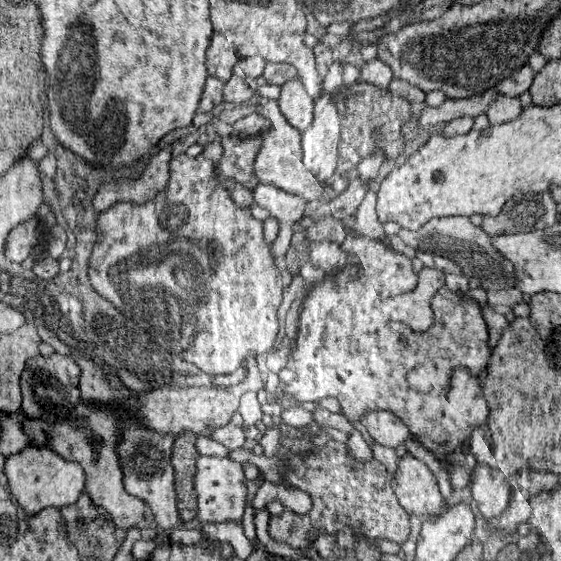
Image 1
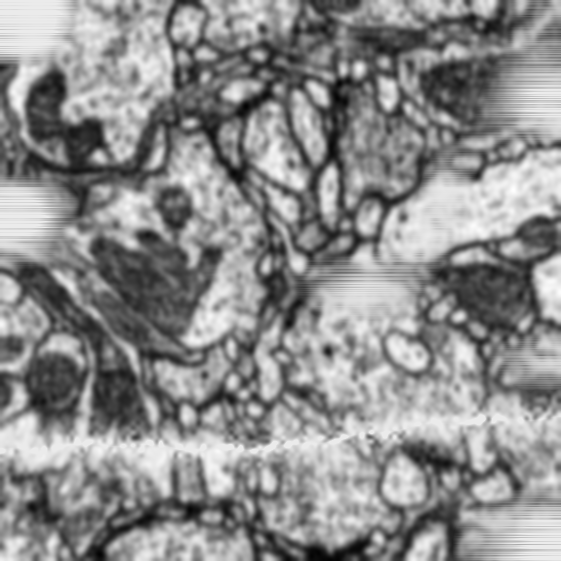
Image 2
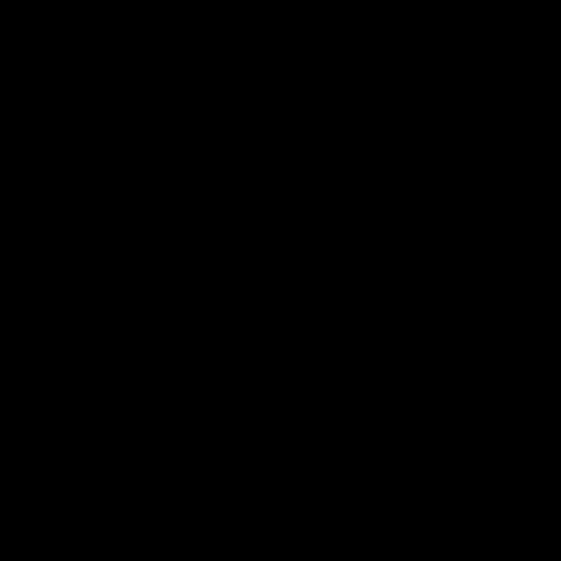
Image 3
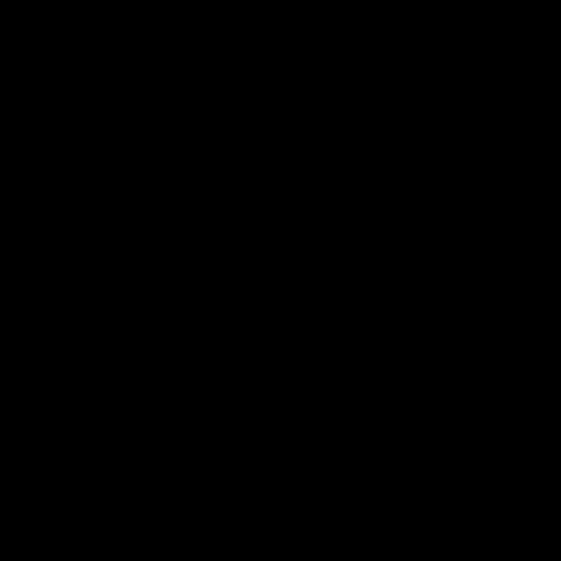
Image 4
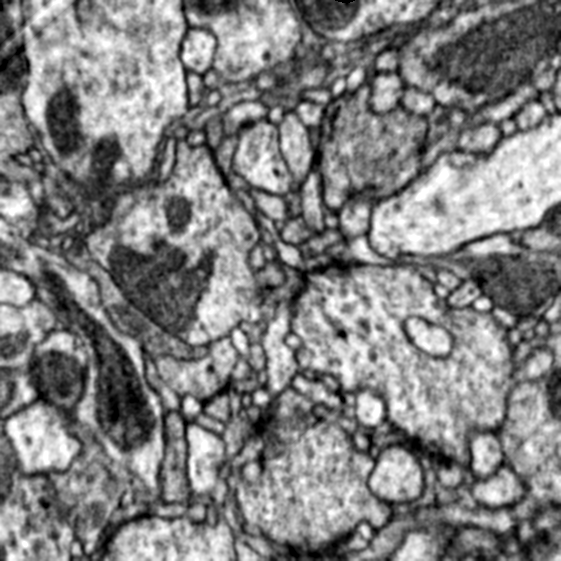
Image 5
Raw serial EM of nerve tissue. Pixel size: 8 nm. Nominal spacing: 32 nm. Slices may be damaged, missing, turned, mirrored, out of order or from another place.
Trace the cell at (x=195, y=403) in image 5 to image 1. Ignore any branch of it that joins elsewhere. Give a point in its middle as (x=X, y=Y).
(x=207, y=447)

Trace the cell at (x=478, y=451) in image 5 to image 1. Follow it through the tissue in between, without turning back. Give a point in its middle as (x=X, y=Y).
(x=465, y=405)

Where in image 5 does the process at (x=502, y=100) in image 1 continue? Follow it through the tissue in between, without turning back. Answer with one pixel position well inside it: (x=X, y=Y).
(x=531, y=115)

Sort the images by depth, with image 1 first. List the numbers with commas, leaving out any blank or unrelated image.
1, 2, 5

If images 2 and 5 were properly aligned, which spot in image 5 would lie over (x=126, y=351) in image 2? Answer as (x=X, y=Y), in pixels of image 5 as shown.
(x=127, y=349)

